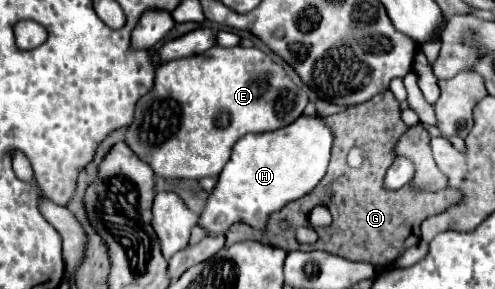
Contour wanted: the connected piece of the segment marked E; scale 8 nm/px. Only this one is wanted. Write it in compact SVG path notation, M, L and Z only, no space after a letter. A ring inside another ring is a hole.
M214 46L210 48L206 54L198 54L198 56L190 56L190 58L180 58L180 60L172 60L172 62L164 62L158 70L156 70L156 78L154 78L154 90L150 96L140 98L140 102L136 104L136 112L134 112L134 124L126 128L126 144L146 162L152 166L152 170L156 172L156 176L162 178L206 178L206 176L216 176L222 172L224 164L230 160L230 152L232 146L250 132L268 132L268 130L278 130L284 128L288 124L292 124L296 118L302 116L304 108L308 104L308 94L292 82L292 78L286 74L286 70L276 64L270 56L264 56L262 50L258 48L244 48L244 46L236 46L236 48L222 48L222 46ZM246 64L254 64L254 70L248 72Z

